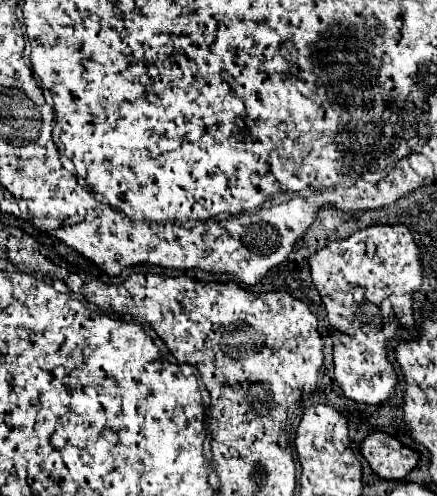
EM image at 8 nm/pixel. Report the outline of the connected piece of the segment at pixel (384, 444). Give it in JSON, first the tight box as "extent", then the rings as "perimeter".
{"extent":[361,432,419,480],"perimeter":[[[373,432],[361,442],[361,454],[371,470],[385,480],[403,480],[419,462],[419,454],[385,432]]]}

